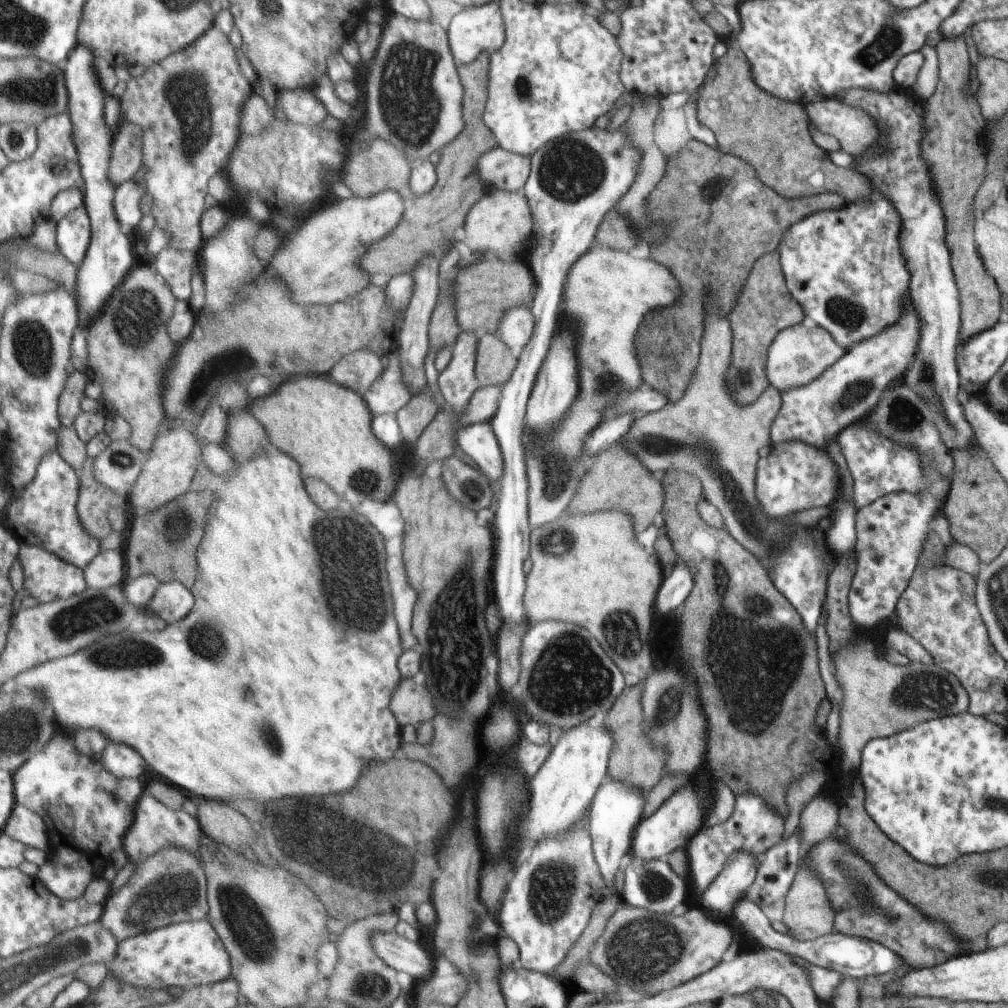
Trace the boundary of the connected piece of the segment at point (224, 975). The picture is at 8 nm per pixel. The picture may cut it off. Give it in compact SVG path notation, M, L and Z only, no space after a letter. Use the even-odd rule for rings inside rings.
M185 921L172 924L120 943L118 958L109 964L124 982L141 988L183 988L192 991L206 984L234 978L233 958L213 922Z

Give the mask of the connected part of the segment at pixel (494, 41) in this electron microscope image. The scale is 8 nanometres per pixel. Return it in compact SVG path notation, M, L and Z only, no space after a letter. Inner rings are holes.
M497 1L481 7L464 7L452 17L447 30L447 40L455 62L458 65L473 63L478 57L497 51L505 42L505 31L504 14Z

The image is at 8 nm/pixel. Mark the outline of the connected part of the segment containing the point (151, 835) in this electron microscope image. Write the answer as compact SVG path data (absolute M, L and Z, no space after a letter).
M146 792L138 805L138 816L126 837L126 853L130 861L142 862L162 848L186 848L198 854L204 830L197 817L190 816L183 809L173 809L164 804L158 797Z

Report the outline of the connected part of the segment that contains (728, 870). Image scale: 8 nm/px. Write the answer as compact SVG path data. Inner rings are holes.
M744 851L731 854L720 872L717 872L713 881L705 888L706 892L701 898L701 907L706 912L710 912L710 916L714 916L715 919L730 919L736 902L746 899L747 890L757 877L762 858L763 855L756 856Z

